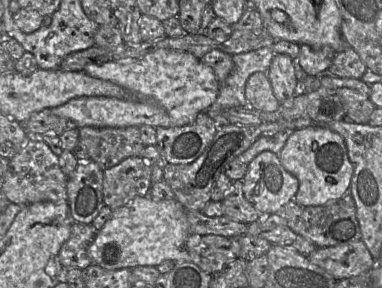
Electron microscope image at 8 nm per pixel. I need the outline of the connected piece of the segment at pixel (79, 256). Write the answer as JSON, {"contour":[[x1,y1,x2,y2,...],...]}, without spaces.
{"contour":[[72,222,70,236,59,251,61,266,66,268,85,269,92,264,88,247,97,234,92,224]]}

